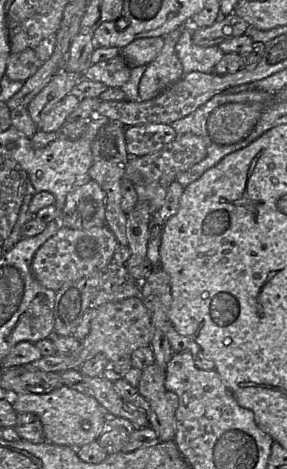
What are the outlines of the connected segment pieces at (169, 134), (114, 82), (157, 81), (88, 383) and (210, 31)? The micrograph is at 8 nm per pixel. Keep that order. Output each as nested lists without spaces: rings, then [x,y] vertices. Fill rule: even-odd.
[[[142,124],[125,128],[126,149],[129,156],[144,156],[161,150],[177,136],[168,124]]]
[[[119,54],[111,59],[90,64],[84,71],[83,78],[99,81],[108,88],[120,88],[128,81],[131,69]]]
[[[179,27],[166,34],[160,53],[146,65],[138,86],[141,101],[154,98],[184,76],[182,64],[175,51],[181,32],[182,27]]]
[[[67,370],[60,373],[64,386],[95,398],[106,409],[109,416],[128,419],[135,429],[149,426],[147,415],[123,400],[115,391],[113,382],[101,376],[89,377],[78,370]]]
[[[234,13],[219,18],[211,26],[194,29],[192,40],[202,47],[218,46],[220,43],[246,33],[250,25]]]

